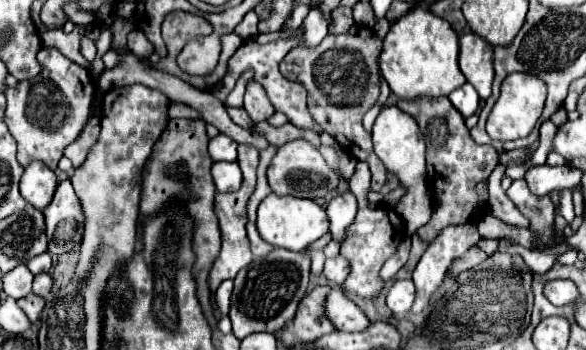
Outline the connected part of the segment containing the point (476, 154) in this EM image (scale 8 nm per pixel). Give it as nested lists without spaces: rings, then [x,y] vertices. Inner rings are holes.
[[[419,97],[419,99],[399,99],[397,107],[409,115],[415,117],[417,125],[421,127],[421,133],[427,143],[427,173],[429,173],[429,187],[435,201],[435,215],[427,225],[423,225],[417,233],[421,239],[431,241],[437,231],[441,231],[449,223],[465,223],[475,221],[481,217],[481,211],[477,209],[477,193],[475,185],[491,175],[495,169],[495,149],[489,145],[477,145],[467,127],[463,115],[451,105],[447,97]]]

